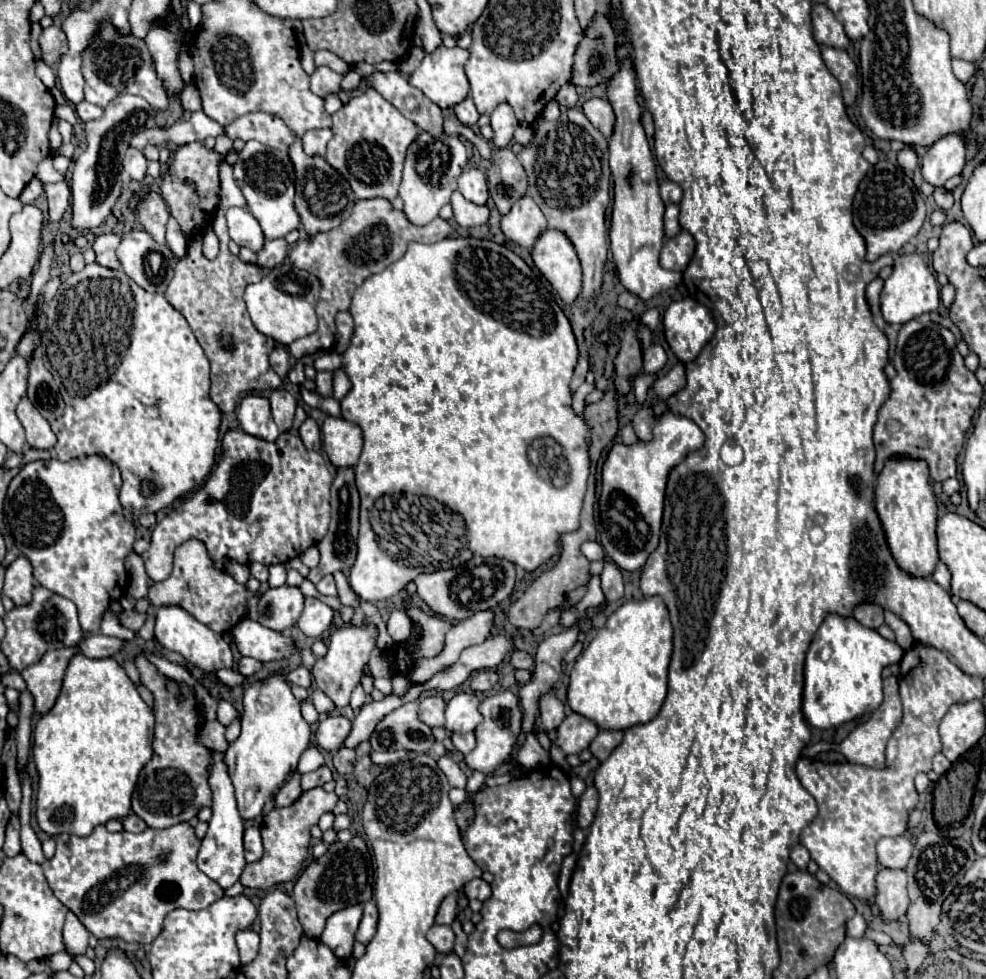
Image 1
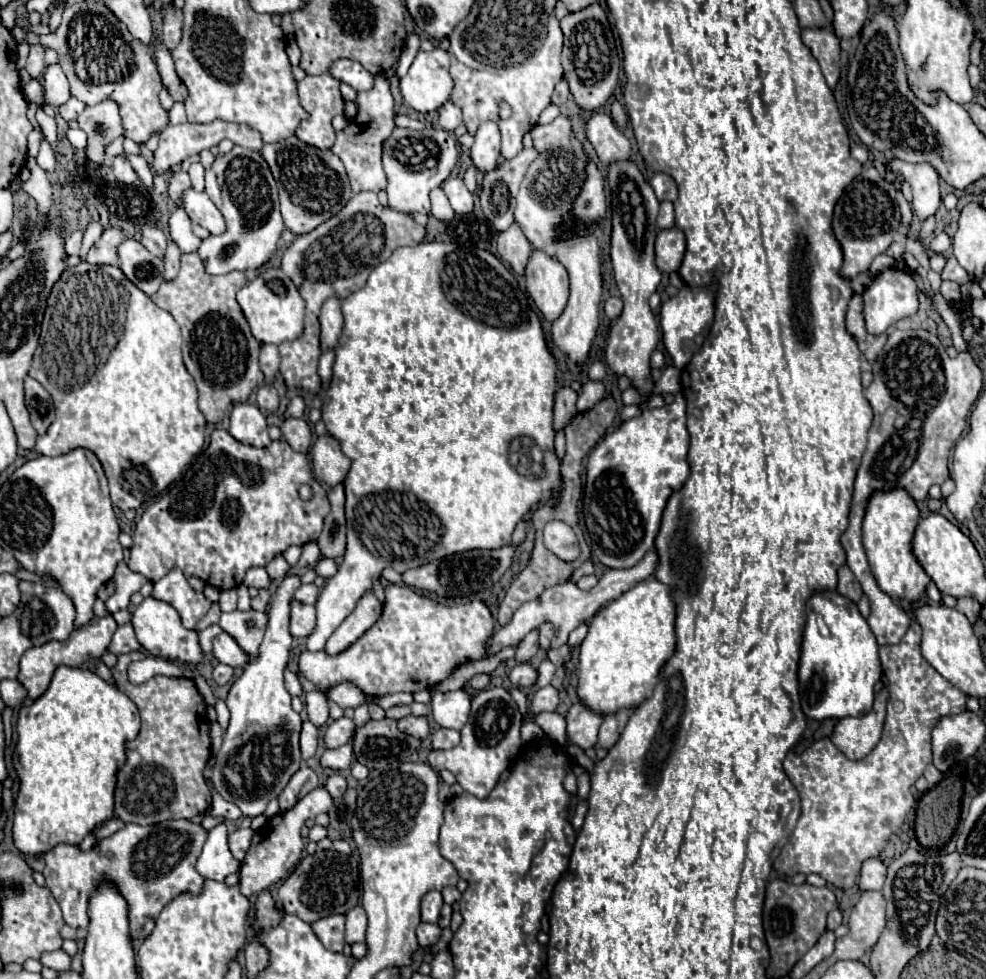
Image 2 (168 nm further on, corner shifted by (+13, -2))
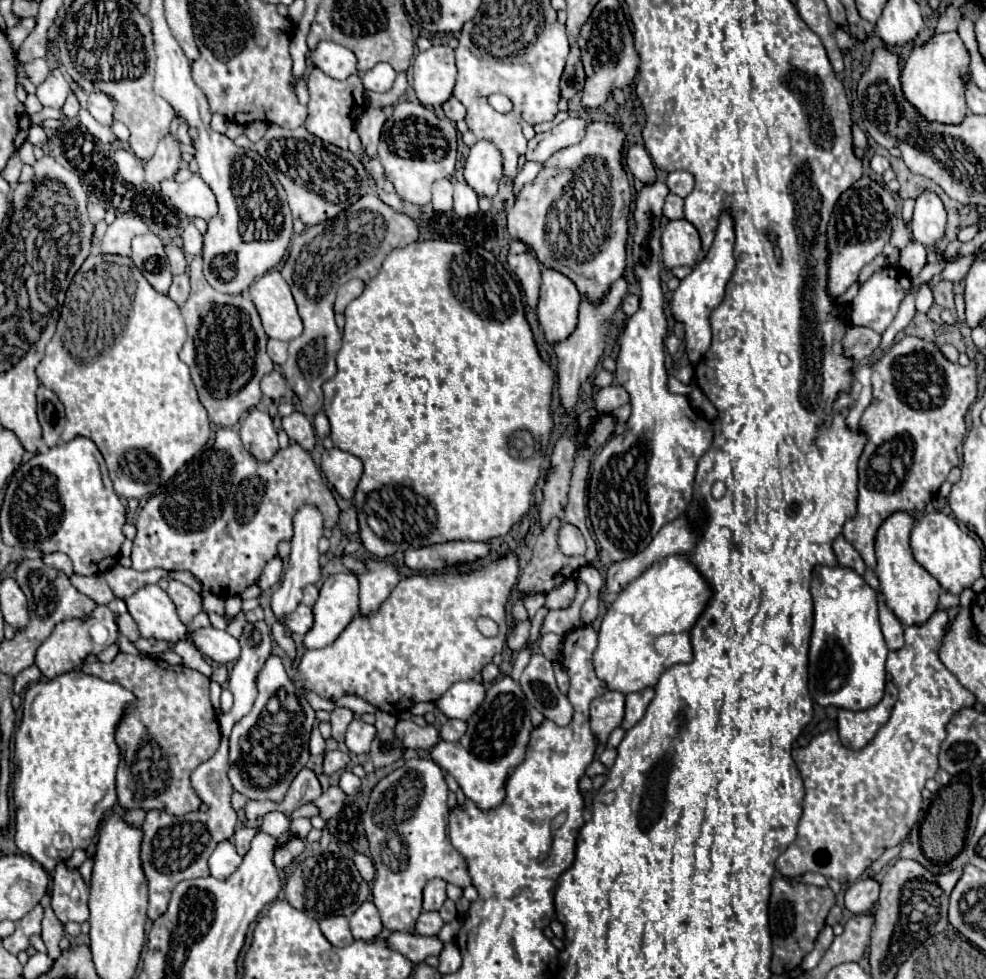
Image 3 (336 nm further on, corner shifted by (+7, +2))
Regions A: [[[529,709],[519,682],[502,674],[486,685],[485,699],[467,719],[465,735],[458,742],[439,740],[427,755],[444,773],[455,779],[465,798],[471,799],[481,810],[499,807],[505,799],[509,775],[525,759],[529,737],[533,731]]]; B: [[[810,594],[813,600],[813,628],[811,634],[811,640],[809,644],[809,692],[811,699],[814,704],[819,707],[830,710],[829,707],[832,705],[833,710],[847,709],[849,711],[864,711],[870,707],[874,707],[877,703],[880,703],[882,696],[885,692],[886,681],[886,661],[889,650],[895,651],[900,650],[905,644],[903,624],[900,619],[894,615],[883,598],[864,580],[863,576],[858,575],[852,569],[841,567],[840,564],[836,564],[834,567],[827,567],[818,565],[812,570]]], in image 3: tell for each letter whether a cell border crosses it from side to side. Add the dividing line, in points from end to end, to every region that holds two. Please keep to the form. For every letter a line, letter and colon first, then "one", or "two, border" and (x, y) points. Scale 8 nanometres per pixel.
A: one
B: two, border (880, 597), (876, 602), (878, 622), (884, 642), (889, 649)

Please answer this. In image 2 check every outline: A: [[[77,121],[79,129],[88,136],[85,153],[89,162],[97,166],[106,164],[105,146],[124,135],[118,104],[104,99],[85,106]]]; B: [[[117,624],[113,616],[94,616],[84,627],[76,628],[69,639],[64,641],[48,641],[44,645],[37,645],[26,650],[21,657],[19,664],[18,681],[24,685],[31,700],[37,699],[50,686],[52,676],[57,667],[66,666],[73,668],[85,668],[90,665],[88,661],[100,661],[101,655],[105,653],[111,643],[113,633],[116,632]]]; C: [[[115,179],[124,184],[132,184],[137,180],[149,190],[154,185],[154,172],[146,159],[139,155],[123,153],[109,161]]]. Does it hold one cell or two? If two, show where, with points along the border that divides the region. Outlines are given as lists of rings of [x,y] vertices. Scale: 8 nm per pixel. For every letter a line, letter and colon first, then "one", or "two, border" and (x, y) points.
A: one
B: one
C: two, border (121, 155), (128, 161), (138, 179)

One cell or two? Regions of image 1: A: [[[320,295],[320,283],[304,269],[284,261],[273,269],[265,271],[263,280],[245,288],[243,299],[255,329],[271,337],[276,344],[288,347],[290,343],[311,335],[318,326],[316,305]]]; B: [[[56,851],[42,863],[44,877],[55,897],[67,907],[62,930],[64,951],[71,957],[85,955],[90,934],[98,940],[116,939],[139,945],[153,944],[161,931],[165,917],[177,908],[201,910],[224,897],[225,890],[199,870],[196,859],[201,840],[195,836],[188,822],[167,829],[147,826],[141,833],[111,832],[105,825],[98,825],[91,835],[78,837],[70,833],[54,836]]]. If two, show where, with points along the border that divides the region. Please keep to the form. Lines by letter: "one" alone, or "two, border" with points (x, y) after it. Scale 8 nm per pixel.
A: one
B: two, border (68, 910), (77, 917), (90, 933)

